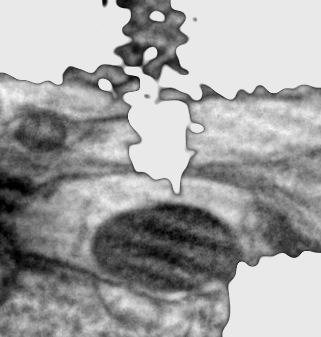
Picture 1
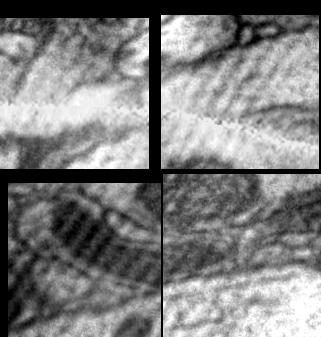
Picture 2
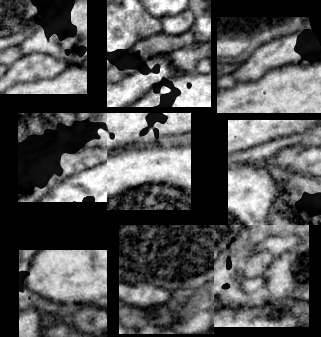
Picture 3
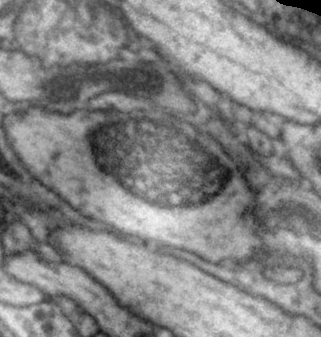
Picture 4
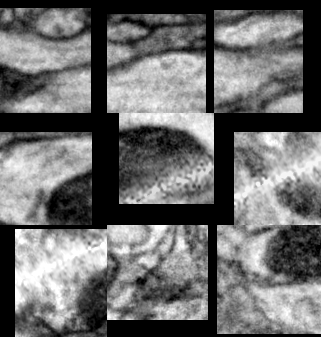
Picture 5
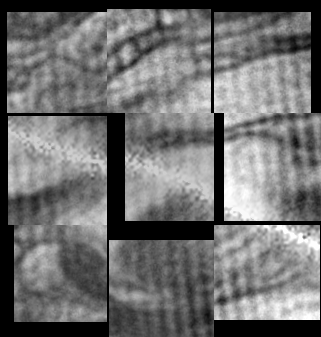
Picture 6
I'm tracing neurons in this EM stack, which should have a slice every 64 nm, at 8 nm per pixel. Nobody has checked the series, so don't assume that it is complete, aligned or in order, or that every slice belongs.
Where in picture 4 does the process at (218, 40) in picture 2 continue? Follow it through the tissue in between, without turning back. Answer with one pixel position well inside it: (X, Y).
(122, 326)

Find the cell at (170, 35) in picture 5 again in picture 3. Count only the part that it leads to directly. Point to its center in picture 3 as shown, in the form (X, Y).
(186, 59)

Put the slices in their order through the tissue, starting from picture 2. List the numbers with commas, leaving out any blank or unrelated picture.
2, 6, 4, 3, 1, 5

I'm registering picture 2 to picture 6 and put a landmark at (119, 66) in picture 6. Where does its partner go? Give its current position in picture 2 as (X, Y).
(140, 28)

